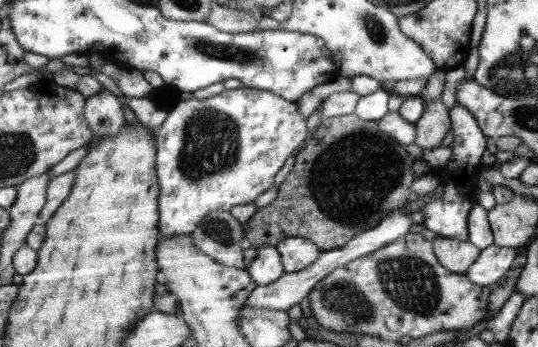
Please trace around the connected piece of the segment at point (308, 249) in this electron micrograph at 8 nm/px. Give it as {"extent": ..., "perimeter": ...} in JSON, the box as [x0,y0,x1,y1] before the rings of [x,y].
{"extent":[276,237,322,273],"perimeter":[[[287,237],[276,245],[285,273],[297,273],[308,268],[322,254],[322,249],[311,239]]]}

